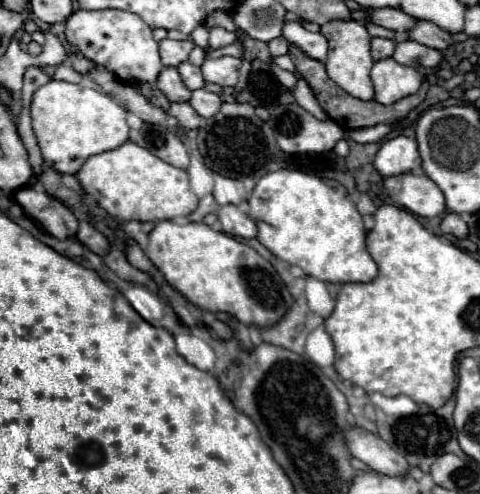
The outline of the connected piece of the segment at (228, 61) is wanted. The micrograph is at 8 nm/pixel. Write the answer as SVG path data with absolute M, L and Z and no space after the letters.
M206 57L202 63L202 75L208 83L218 83L222 87L234 87L238 81L238 69L240 69L240 59L236 57Z

